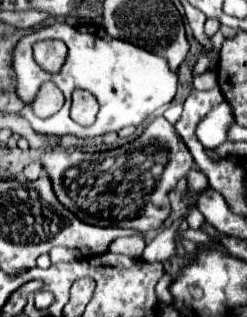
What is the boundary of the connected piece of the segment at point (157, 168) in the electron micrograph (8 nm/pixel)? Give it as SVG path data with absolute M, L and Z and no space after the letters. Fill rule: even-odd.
M156 118L134 144L122 148L54 148L44 152L38 162L52 180L52 190L60 204L64 204L78 220L102 228L152 230L158 228L170 214L168 192L180 178L188 178L188 192L202 192L208 188L206 176L194 168L186 144L178 140L174 126L164 118ZM120 166L126 166L122 170Z

